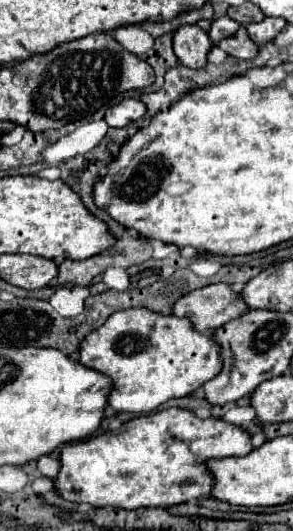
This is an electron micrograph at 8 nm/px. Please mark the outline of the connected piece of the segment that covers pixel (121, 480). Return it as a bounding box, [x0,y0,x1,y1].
[55,408,251,510]

